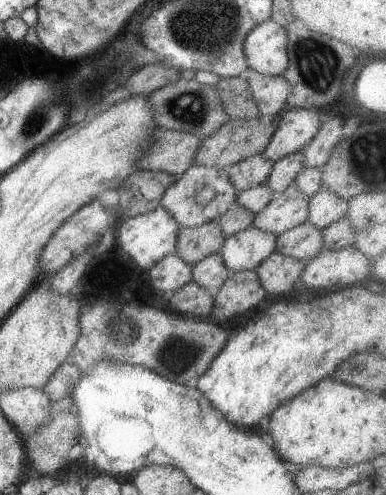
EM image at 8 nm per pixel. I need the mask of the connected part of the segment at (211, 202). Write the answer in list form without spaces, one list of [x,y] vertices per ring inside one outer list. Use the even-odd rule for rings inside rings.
[[[193,165],[164,190],[162,204],[180,227],[198,227],[218,220],[233,204],[237,203],[238,190],[229,178],[227,168]]]

